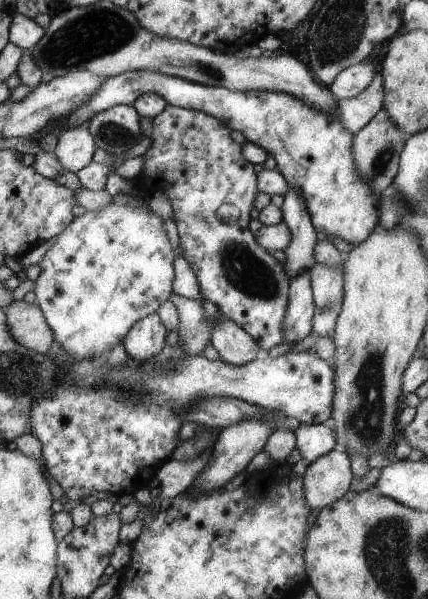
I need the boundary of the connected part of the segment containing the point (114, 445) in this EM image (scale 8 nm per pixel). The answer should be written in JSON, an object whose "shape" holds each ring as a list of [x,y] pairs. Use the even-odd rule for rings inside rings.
{"shape":[[[175,330],[168,332],[164,346],[155,358],[139,362],[127,355],[120,371],[109,369],[106,365],[108,351],[90,360],[76,360],[65,350],[54,357],[60,371],[52,380],[50,393],[30,407],[30,433],[42,443],[41,458],[45,461],[46,471],[63,489],[65,500],[81,504],[85,497],[97,491],[107,491],[120,497],[123,494],[133,495],[139,488],[147,488],[156,470],[169,459],[178,443],[177,432],[182,415],[196,401],[211,396],[237,398],[263,410],[277,412],[285,418],[293,417],[299,424],[323,424],[329,419],[334,373],[328,362],[315,353],[304,350],[275,358],[260,354],[253,361],[237,367],[219,359],[211,361],[201,355],[185,354],[180,348],[178,333]]]}

